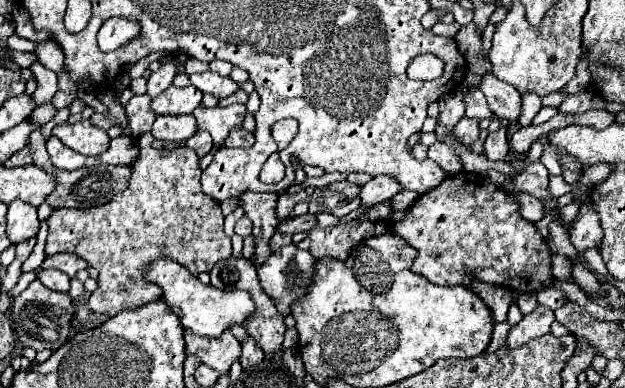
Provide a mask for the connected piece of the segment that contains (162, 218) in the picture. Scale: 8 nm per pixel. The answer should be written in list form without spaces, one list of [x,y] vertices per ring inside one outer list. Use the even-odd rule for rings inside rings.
[[[147,132],[138,138],[140,156],[132,164],[132,178],[128,190],[122,194],[116,194],[114,200],[110,200],[104,206],[88,208],[88,210],[70,210],[60,208],[56,210],[48,220],[48,240],[46,240],[46,256],[58,254],[58,252],[72,252],[80,258],[84,258],[92,268],[100,272],[100,294],[90,296],[90,308],[94,312],[114,316],[122,310],[140,308],[144,304],[156,302],[162,296],[162,288],[156,284],[148,284],[142,274],[144,268],[158,260],[158,258],[174,258],[182,266],[186,266],[194,276],[200,272],[210,272],[216,262],[226,260],[232,256],[232,244],[230,238],[224,234],[224,216],[220,212],[220,204],[206,196],[200,188],[200,166],[198,156],[192,148],[176,148],[176,150],[156,150],[152,146],[154,137]]]

